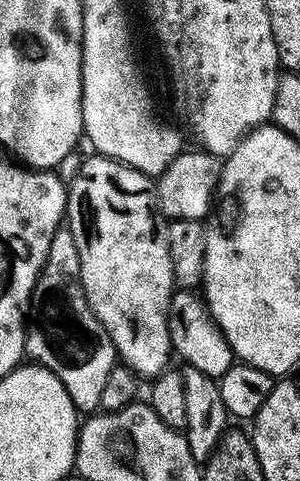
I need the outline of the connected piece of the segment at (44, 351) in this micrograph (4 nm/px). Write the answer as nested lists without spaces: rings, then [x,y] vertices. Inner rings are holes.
[[[59,228],[53,234],[47,260],[43,264],[41,275],[38,276],[33,289],[31,317],[28,319],[25,332],[25,354],[33,357],[30,359],[36,365],[47,368],[60,379],[67,396],[71,396],[73,407],[78,412],[93,412],[98,409],[103,384],[107,384],[107,376],[114,366],[118,365],[117,349],[113,347],[109,334],[95,316],[85,295],[79,268],[79,248],[75,248],[75,236],[67,228]]]

